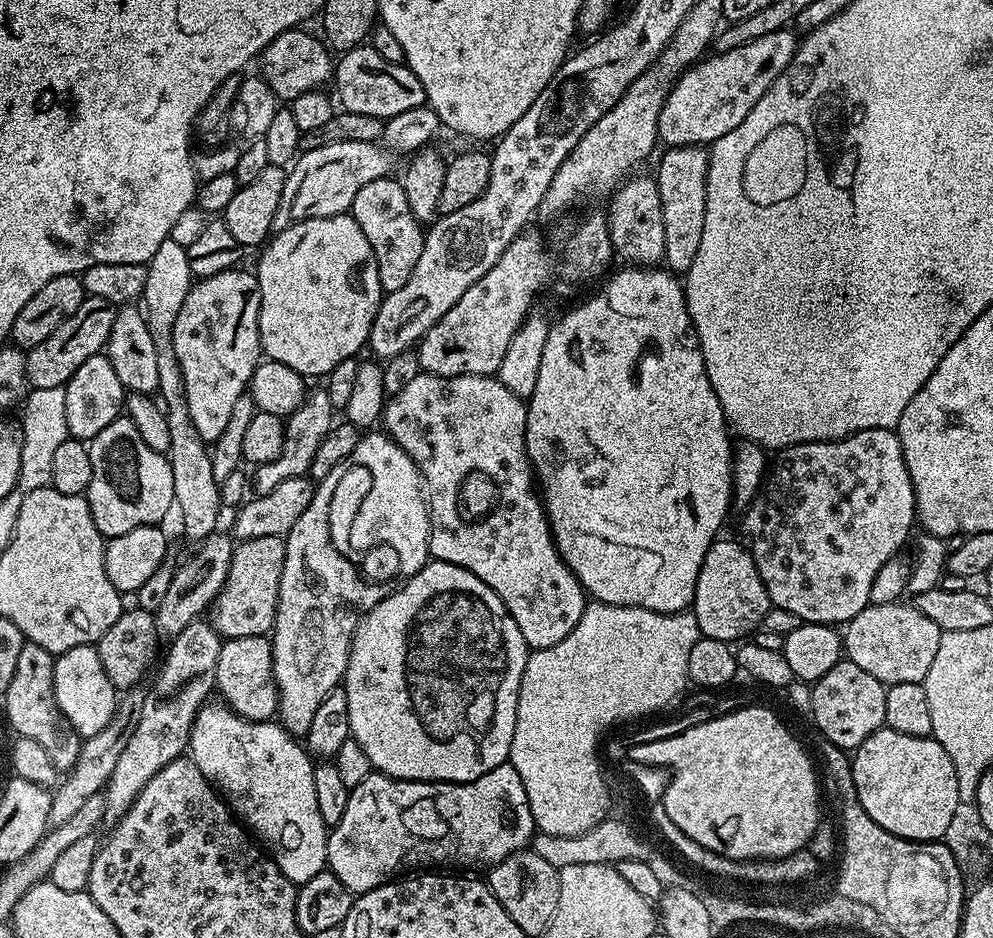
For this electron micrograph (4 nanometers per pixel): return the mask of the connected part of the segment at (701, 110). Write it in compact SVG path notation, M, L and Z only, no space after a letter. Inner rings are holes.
M783 28L774 34L762 34L746 46L734 46L734 50L720 50L680 73L672 91L658 114L658 134L665 145L681 148L687 144L711 146L722 134L730 134L742 118L754 110L758 98L770 90L770 86L790 66L798 47L795 31Z

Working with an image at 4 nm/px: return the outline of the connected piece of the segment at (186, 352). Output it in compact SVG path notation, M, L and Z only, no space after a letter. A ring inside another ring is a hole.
M239 267L228 268L213 276L197 279L182 303L181 312L174 322L174 351L181 364L182 380L185 383L186 402L189 403L190 418L205 442L222 438L226 421L234 411L234 402L245 395L251 385L256 365L262 359L258 314L260 313L260 287L255 271L240 272Z

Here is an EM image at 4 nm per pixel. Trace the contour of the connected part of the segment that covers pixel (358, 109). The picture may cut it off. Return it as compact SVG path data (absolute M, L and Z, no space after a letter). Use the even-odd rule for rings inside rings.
M371 46L349 48L335 61L335 84L334 96L343 111L373 115L383 121L425 103L424 87L415 74L404 64L386 62L386 58L382 58L382 54L378 54Z

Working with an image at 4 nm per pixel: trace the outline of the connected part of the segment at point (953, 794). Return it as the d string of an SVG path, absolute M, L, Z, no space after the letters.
M885 726L870 734L866 742L859 744L851 753L850 759L858 802L862 802L862 810L866 810L866 814L870 814L870 818L874 818L878 826L890 830L890 834L895 836L921 842L936 842L946 834L954 810L960 803L960 795L954 762L950 762L950 754L942 750L938 741L931 736L898 734L898 730Z

